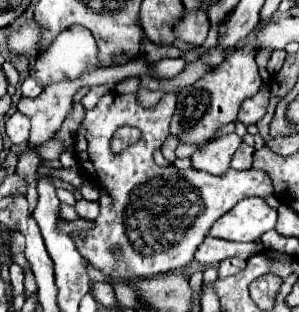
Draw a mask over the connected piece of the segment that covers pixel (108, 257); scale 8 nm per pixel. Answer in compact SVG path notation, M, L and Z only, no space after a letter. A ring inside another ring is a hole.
M111 91L111 93L105 93L93 109L85 111L85 119L77 127L75 155L79 159L81 169L85 169L87 175L99 187L99 207L101 209L99 209L97 219L93 221L93 227L81 231L83 239L79 241L79 237L73 237L73 241L75 241L75 247L81 253L81 257L87 259L89 265L93 265L95 269L99 269L103 275L107 275L111 279L131 281L135 277L155 277L155 275L183 269L185 265L189 265L193 261L193 255L195 255L199 243L205 239L211 225L219 217L223 217L237 201L245 199L243 193L255 193L255 197L273 193L271 179L267 175L263 175L263 171L259 171L259 169L247 169L247 171L229 169L227 175L213 177L203 171L193 171L193 169L181 171L175 167L155 165L153 152L160 150L170 135L169 121L175 111L175 101L177 101L177 95L167 93L161 97L161 101L155 107L145 109L137 103L137 95L121 95L121 93ZM123 125L141 129L143 137L135 145L127 147L121 155L113 155L109 149L109 141L111 141L113 133Z

